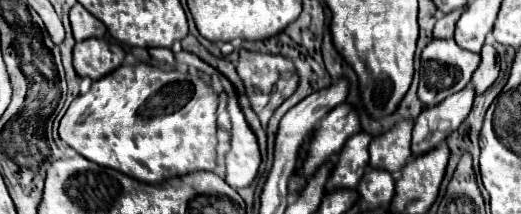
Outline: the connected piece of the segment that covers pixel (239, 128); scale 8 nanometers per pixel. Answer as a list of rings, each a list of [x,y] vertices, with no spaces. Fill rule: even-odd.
[[[232,97],[228,101],[228,113],[232,119],[232,135],[230,135],[230,151],[226,153],[226,182],[234,189],[248,187],[260,167],[260,149],[258,139],[248,125],[238,99]]]

